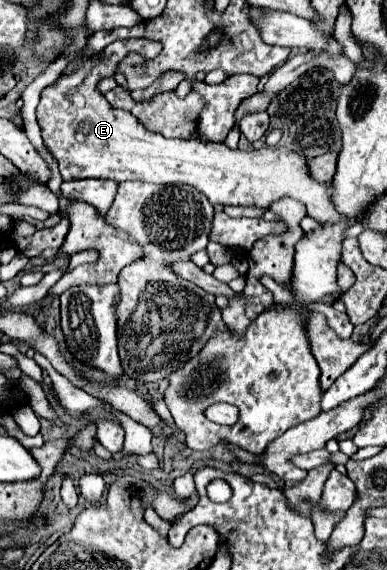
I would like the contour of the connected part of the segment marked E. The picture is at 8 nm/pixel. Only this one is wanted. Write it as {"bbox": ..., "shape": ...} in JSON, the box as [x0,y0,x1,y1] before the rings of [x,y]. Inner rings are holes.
{"bbox":[36,39,338,224],"shape":[[[148,39],[118,40],[105,49],[105,54],[82,62],[78,72],[62,76],[52,86],[42,90],[36,118],[42,128],[44,146],[58,162],[58,170],[64,180],[110,178],[116,182],[142,180],[162,186],[188,184],[206,194],[212,204],[222,206],[234,204],[268,208],[282,196],[294,196],[306,204],[308,216],[314,220],[322,224],[326,220],[338,220],[338,214],[330,204],[330,184],[310,180],[310,174],[306,172],[306,158],[298,156],[298,152],[284,148],[240,152],[218,142],[204,144],[198,140],[170,140],[154,132],[146,132],[128,112],[110,108],[104,94],[96,88],[98,82],[114,76],[118,64],[130,52],[144,56],[144,60],[153,60],[162,48],[161,42]]]}

